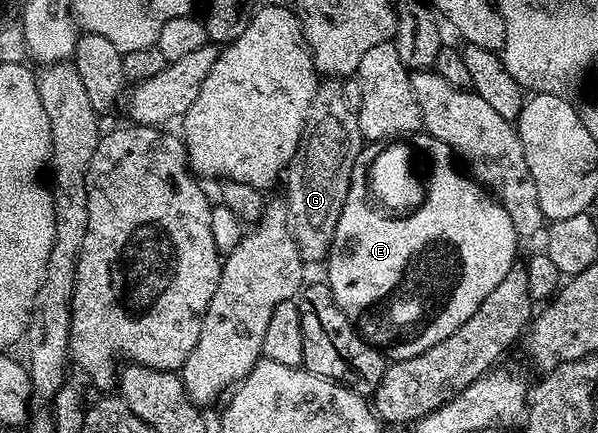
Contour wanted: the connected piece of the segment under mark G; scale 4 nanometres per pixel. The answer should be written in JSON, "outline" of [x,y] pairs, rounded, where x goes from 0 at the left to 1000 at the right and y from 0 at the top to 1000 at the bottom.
{"outline":[[[548,178],[530,189],[502,316],[515,321],[502,326],[487,376],[478,388],[482,524],[502,577],[503,598],[542,603],[547,600],[559,529],[565,520],[579,446],[585,436],[589,390],[602,370],[605,342],[595,259],[577,245],[567,180]]]}

